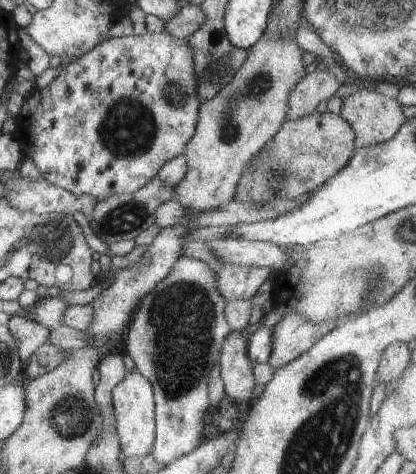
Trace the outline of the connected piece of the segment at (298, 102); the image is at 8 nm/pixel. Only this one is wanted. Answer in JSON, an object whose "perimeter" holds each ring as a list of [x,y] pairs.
{"perimeter":[[[316,69],[304,75],[300,82],[290,91],[287,98],[287,115],[285,120],[298,120],[316,112],[318,104],[329,100],[340,88],[339,82],[327,70]]]}

